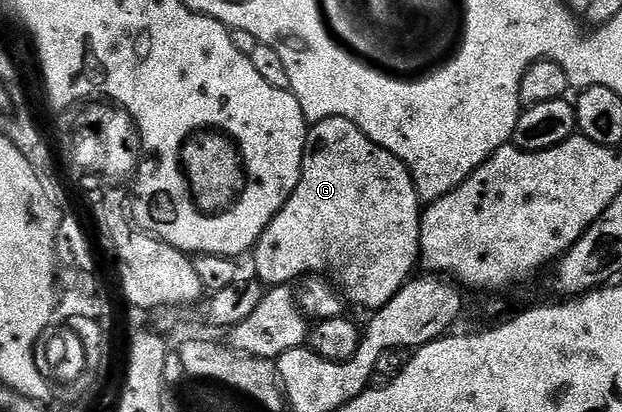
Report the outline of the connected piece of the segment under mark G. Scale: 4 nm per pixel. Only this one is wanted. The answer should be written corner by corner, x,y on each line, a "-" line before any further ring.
327,118
321,122
311,123
306,148
304,149
304,167
302,176
298,180
298,188
286,200
286,204
276,213
274,220
264,229
262,236
256,241
254,249
251,251
250,259
256,265
255,277
264,283
265,287
286,286
303,280
309,276
323,276
339,293
345,303
353,302
356,306
361,306
367,312
381,310
386,303
391,300
400,289
413,277
412,269
420,262
420,215
422,213
422,199
416,190
416,185
412,179
412,173
386,148
374,144
366,132
362,132
350,120
345,118

